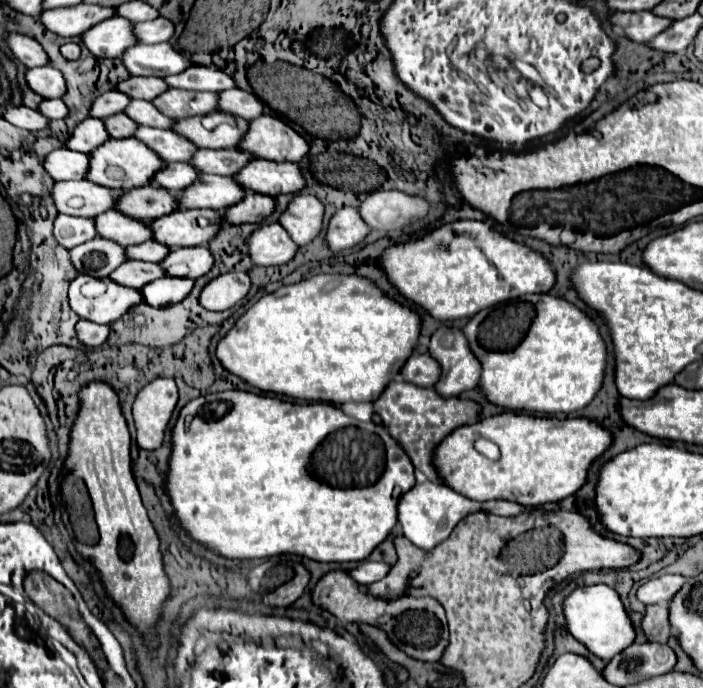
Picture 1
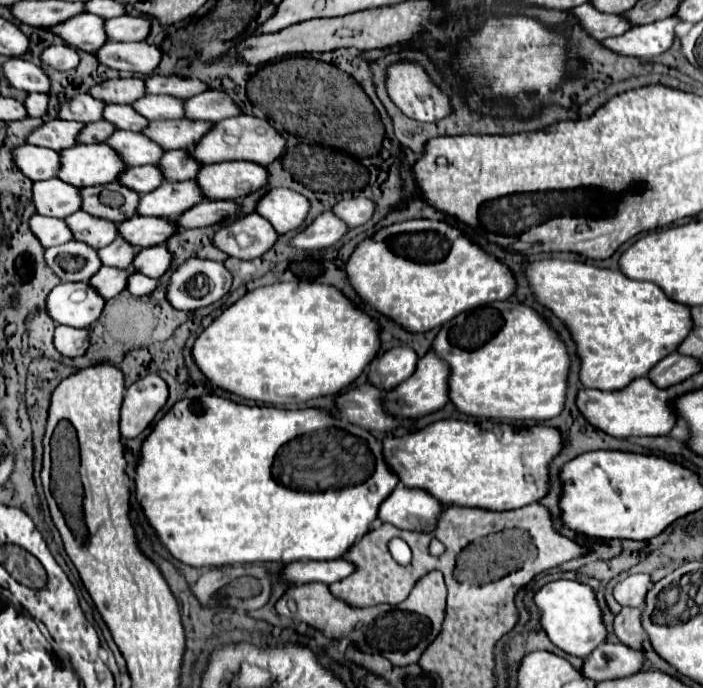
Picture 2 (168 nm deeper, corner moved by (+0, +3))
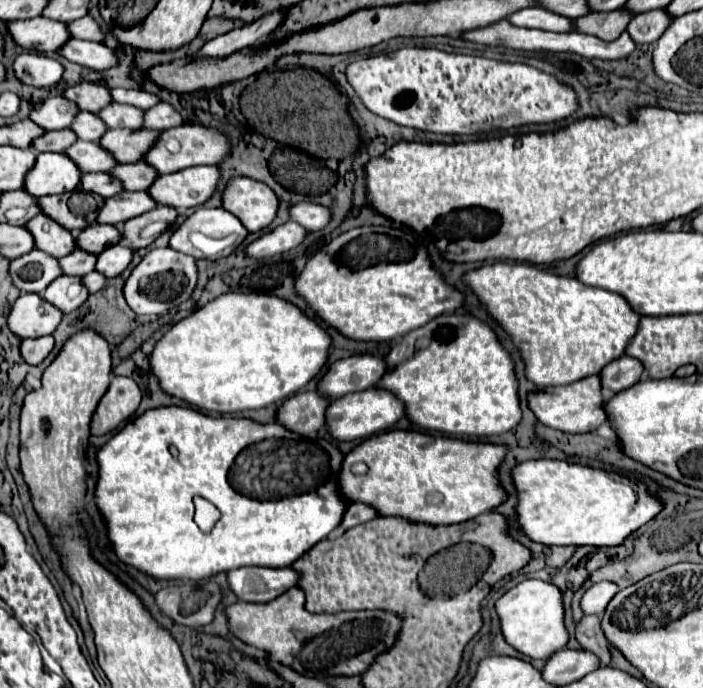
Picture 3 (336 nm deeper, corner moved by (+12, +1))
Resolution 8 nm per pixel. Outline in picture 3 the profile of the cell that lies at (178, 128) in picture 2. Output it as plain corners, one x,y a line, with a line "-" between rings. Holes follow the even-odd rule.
114,129
106,131
98,143
116,159
116,163
136,163
140,161
140,155
152,147
152,139
156,139
156,135
160,133
148,129

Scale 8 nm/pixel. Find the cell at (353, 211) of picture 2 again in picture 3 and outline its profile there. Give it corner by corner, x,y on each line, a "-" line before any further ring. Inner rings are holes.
306,201
292,203
288,213
290,213
290,219
300,223
306,231
324,229
324,225
328,225
328,221
330,221
330,209
328,207
322,207
316,203
306,203

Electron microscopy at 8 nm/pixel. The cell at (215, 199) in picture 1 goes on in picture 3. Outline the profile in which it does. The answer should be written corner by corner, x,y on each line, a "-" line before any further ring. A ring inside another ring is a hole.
120,191
114,197
108,197
104,205
98,209
98,223
108,223
114,227
120,227
126,219
132,219
148,209
152,209
156,203
152,203
150,195
146,191

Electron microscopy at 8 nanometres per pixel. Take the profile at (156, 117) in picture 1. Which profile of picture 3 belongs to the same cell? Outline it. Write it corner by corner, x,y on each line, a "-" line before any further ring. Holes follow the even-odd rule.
80,111
68,129
72,129
80,141
96,141
100,139
100,135
106,133
104,121
100,121
94,113
88,111

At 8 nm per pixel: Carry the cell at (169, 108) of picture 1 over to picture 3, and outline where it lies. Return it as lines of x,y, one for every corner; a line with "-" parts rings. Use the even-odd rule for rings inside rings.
110,103
106,109
100,109
100,113
96,113
108,129
118,129
120,125
134,125
132,129
142,127
142,111
136,107
126,107
126,105
118,105
118,103

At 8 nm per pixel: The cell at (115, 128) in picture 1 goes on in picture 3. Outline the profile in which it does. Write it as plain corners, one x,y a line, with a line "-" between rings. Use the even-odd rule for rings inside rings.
68,129
46,131
44,135
40,135
38,139
32,141
32,151
36,151
36,153
44,153
44,151
62,153
62,151
66,151
74,141
76,141
76,135
72,135
72,131
68,131

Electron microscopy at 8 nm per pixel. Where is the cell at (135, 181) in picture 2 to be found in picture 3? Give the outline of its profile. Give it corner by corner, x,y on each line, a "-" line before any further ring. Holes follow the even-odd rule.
88,173
80,179
80,189
86,193
96,193
100,197
112,197
122,191
120,181
114,181
108,173

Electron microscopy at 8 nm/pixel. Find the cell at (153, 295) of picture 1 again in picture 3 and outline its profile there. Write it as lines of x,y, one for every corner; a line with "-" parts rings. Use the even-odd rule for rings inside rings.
92,271
92,273
88,273
88,275
84,275
84,277
82,277
82,285
84,285
90,293
100,291
100,289
104,287
104,281
106,281
106,277
104,277
104,275
100,275
98,271

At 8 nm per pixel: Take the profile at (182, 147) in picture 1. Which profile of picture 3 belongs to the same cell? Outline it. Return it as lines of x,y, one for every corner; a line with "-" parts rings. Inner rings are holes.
76,141
68,151
64,151
76,167
80,167
82,173
96,173
96,171
110,171
116,161
98,145
98,143
86,143

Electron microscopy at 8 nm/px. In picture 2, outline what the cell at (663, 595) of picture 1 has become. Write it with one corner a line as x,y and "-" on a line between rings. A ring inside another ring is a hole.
630,575
628,579
624,579
622,583
618,583
614,587
614,597
618,603
626,605
626,607
638,607
644,609
644,601
646,601
646,593
652,589
652,579
650,575

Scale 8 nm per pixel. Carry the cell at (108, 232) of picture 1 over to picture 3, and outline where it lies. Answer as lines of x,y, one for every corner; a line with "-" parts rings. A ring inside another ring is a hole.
36,215
24,227
30,231
34,239
34,249
44,251
56,259
68,255
76,247
70,231
64,231
64,227
60,227
56,221
48,219
46,215

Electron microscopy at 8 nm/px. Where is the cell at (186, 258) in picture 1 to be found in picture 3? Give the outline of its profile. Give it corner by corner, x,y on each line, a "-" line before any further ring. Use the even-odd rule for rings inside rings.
120,243
106,247
96,257
96,271
106,275
106,277
116,277
128,267
130,259
132,259
132,251
128,251
128,247
120,245

